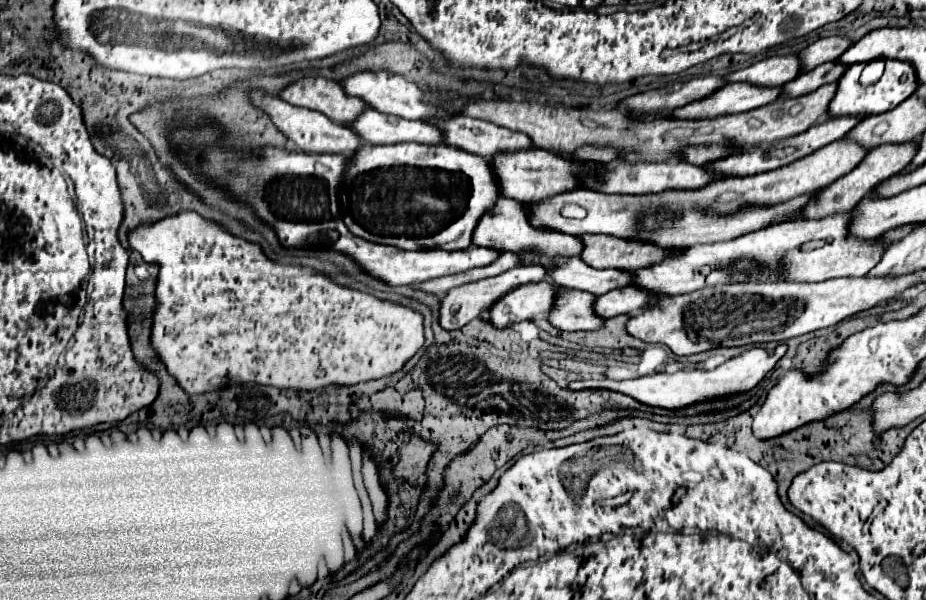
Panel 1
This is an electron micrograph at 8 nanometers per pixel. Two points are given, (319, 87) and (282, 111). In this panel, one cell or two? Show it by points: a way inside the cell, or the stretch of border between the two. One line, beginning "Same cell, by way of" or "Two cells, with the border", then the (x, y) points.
Two cells, with the border (279, 97), (294, 106), (322, 112), (322, 114), (331, 118), (332, 122), (349, 125)

